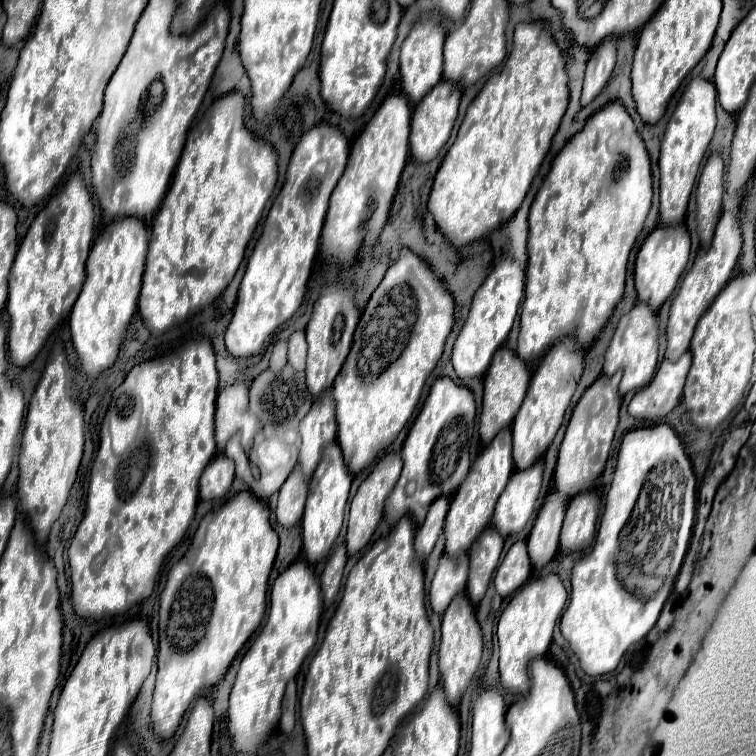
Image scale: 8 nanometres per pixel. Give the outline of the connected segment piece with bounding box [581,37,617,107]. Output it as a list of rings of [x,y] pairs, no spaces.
[[[617,37],[605,39],[605,43],[599,43],[593,49],[591,59],[587,63],[587,71],[585,71],[581,107],[589,105],[599,95],[599,91],[605,87],[607,79],[611,77],[613,67],[615,67],[615,53],[617,53],[615,45],[617,45]]]

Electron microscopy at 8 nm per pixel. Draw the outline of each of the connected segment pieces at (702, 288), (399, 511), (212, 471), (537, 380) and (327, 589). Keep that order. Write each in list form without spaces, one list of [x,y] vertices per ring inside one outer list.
[[[723,211],[721,219],[717,223],[711,247],[707,251],[697,253],[697,257],[693,261],[693,267],[689,269],[689,273],[681,281],[679,291],[671,301],[669,323],[667,323],[667,353],[665,353],[667,359],[679,359],[689,349],[691,335],[693,335],[693,329],[695,329],[699,317],[709,309],[709,305],[713,303],[717,293],[729,281],[739,253],[741,253],[741,223],[739,223],[739,217],[731,211]]]
[[[439,377],[431,385],[431,391],[429,391],[415,423],[411,425],[409,435],[407,435],[407,439],[403,443],[403,449],[401,449],[403,473],[401,473],[395,489],[391,491],[391,495],[385,501],[385,519],[391,525],[397,523],[397,519],[403,517],[403,515],[409,515],[417,527],[421,527],[421,523],[425,521],[429,505],[437,499],[437,489],[429,481],[429,459],[431,459],[433,445],[435,445],[441,429],[447,423],[451,423],[453,419],[463,417],[463,415],[467,415],[467,429],[473,429],[473,425],[475,425],[475,399],[473,399],[473,393],[467,387],[455,385],[449,377]]]
[[[215,455],[213,461],[201,475],[199,481],[199,499],[221,499],[233,481],[233,461],[225,455]]]
[[[559,339],[547,351],[541,365],[537,367],[529,391],[525,395],[525,401],[513,421],[513,461],[517,469],[527,469],[535,461],[539,461],[545,455],[547,447],[551,445],[553,437],[557,435],[565,411],[569,407],[569,401],[581,379],[583,357],[585,357],[583,349],[581,347],[577,349],[577,343],[573,343],[573,339]]]
[[[339,545],[339,547],[331,553],[331,557],[329,557],[329,561],[327,561],[327,565],[325,565],[323,573],[321,573],[321,591],[323,591],[323,603],[325,603],[325,605],[331,605],[333,599],[335,599],[335,595],[339,593],[345,561],[347,561],[345,547]]]

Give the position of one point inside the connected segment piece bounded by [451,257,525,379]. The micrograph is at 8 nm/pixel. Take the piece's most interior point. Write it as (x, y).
(494, 307)

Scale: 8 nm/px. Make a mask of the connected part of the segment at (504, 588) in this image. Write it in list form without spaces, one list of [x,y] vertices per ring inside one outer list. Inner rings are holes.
[[[517,541],[505,555],[505,559],[501,561],[497,575],[493,579],[495,583],[495,591],[505,599],[511,593],[515,593],[527,579],[531,573],[531,563],[529,563],[529,555],[527,555],[527,545],[525,541]]]

